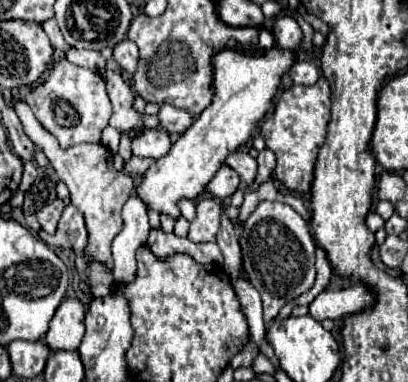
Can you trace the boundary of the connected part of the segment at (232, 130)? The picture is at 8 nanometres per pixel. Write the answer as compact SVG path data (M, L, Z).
M272 47L260 53L244 53L240 49L222 49L214 55L214 97L212 103L194 119L194 123L178 137L176 143L172 143L170 151L156 159L150 169L146 171L142 185L138 187L138 197L148 205L154 207L158 213L168 213L174 219L180 217L180 211L176 207L178 199L186 197L186 199L196 199L206 183L216 175L216 171L222 167L224 159L236 151L238 147L246 145L248 139L254 135L258 123L264 119L264 115L268 113L268 109L272 107L272 99L282 83L284 73L292 67L292 63L296 61L296 53L298 51L290 51L290 49L280 49L280 47Z

